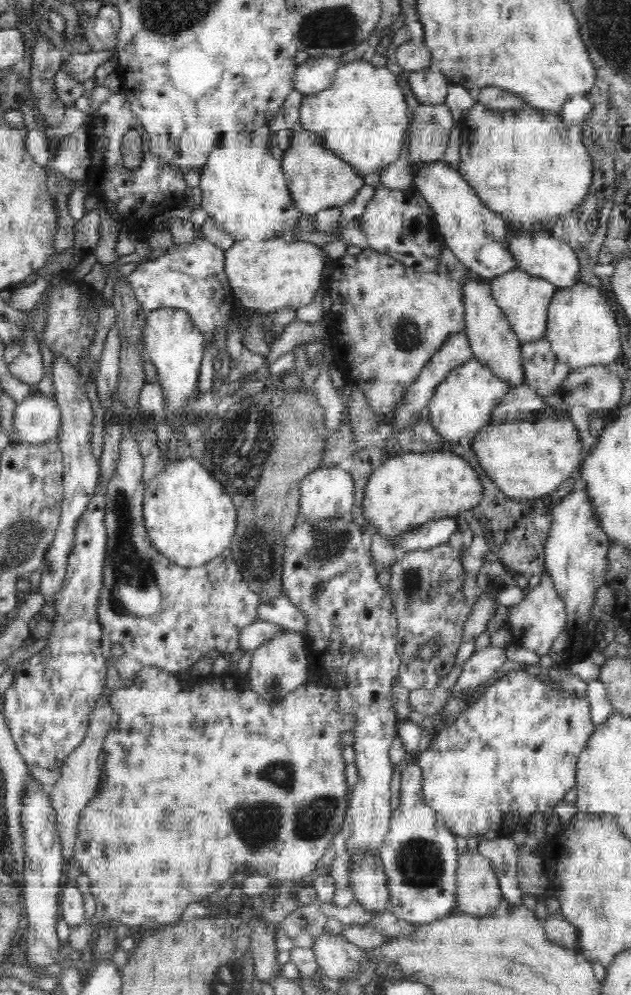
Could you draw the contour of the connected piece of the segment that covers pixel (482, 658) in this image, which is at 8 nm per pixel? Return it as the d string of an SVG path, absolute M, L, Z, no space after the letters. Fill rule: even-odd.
M492 646L475 651L463 664L462 671L452 688L452 697L464 696L464 689L479 686L506 662L506 648Z

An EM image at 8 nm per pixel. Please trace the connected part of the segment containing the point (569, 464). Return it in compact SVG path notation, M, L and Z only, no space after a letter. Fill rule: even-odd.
M551 407L544 410L544 413L547 415L538 416L534 420L512 420L506 424L486 426L472 440L472 449L478 458L479 465L488 478L510 498L524 500L524 498L538 498L538 496L550 494L558 490L558 486L566 478L571 478L572 472L580 466L580 460L582 462L582 444L572 419L563 413L562 408L556 410Z

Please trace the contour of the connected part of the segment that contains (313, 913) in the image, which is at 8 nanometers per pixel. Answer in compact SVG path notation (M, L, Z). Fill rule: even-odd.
M315 902L299 906L280 925L272 926L278 950L312 948L316 940L325 932L329 920Z

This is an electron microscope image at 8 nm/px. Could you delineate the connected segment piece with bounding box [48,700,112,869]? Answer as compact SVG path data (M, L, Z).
M101 701L90 714L90 722L84 740L63 760L59 768L58 778L51 790L48 790L50 802L55 812L56 828L61 840L63 859L66 869L74 852L74 844L78 838L80 812L96 796L103 780L103 767L100 765L100 752L106 740L106 735L111 727L112 705Z

